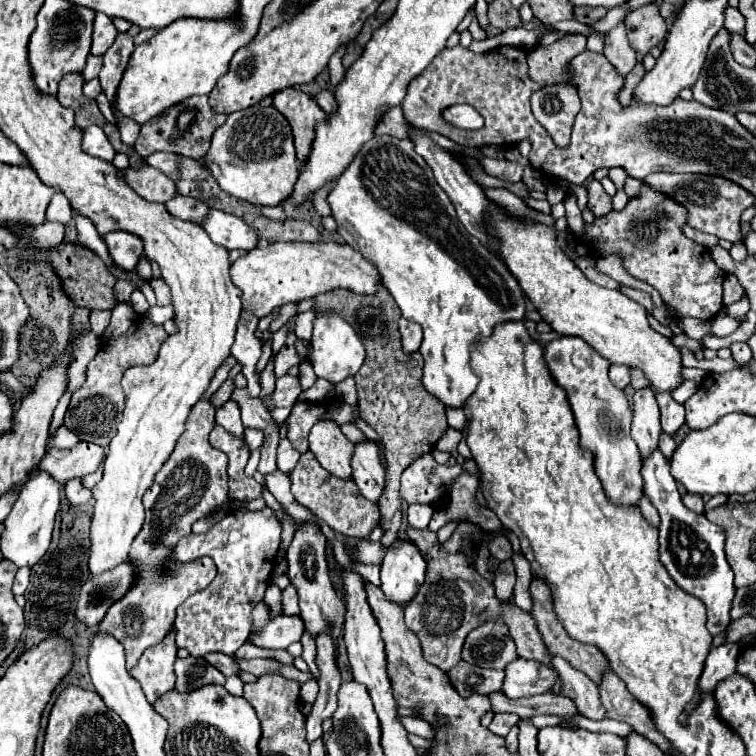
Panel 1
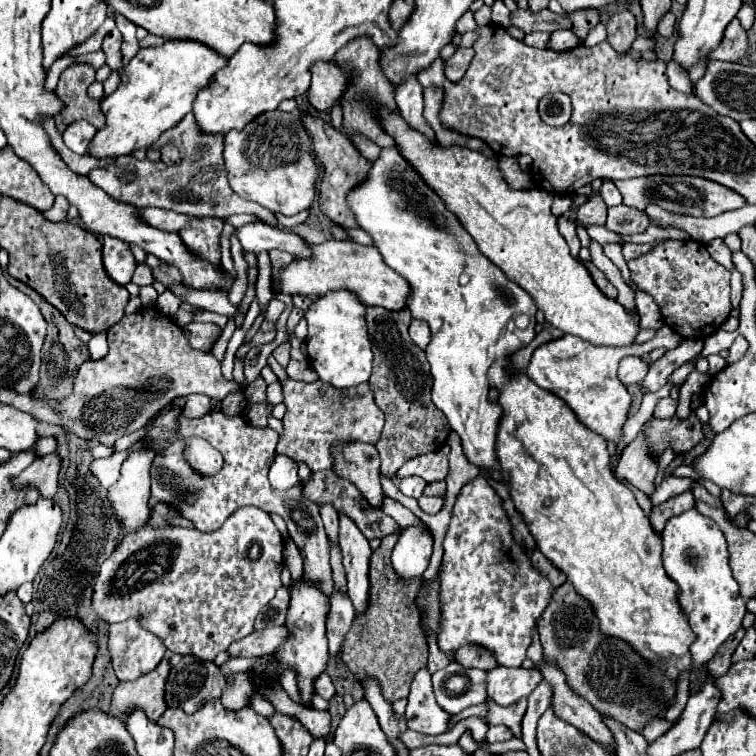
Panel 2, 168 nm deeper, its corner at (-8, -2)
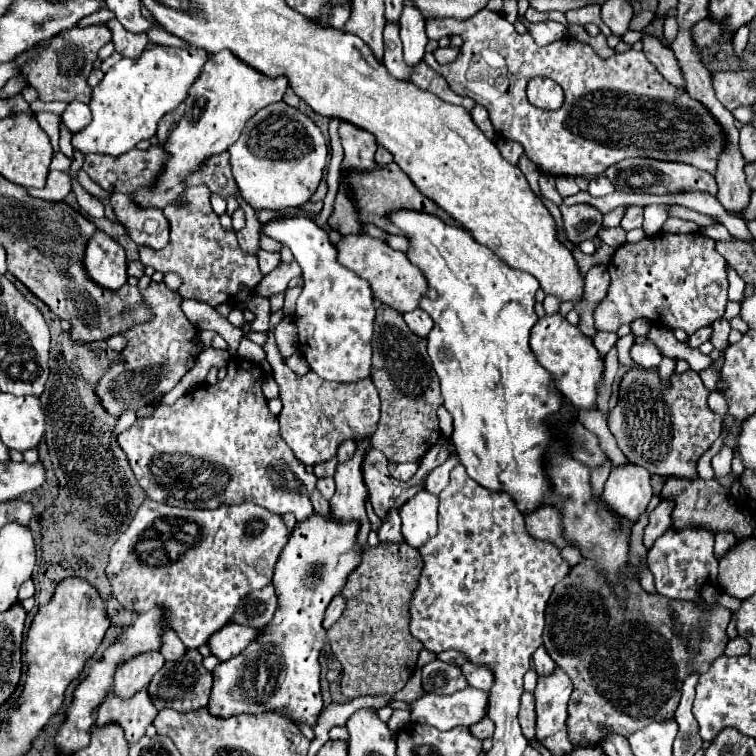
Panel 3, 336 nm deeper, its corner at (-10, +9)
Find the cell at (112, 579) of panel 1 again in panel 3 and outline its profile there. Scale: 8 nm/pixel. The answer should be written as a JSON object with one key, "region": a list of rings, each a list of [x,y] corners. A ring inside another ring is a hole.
{"region":[[[143,501],[143,505],[139,507],[135,519],[131,521],[129,529],[125,533],[119,535],[119,539],[115,541],[115,545],[111,547],[111,553],[109,553],[109,565],[105,569],[107,577],[109,577],[109,583],[113,587],[113,597],[129,611],[133,613],[145,613],[149,609],[161,609],[163,611],[163,617],[161,617],[161,627],[163,629],[171,629],[177,633],[177,637],[183,641],[185,647],[201,647],[201,645],[207,645],[211,635],[217,633],[221,627],[233,623],[233,617],[237,613],[237,607],[239,603],[243,601],[243,597],[247,597],[251,591],[257,591],[257,589],[263,589],[271,583],[273,579],[273,569],[279,561],[279,553],[283,551],[283,547],[287,545],[287,527],[283,525],[281,517],[263,509],[261,505],[255,505],[255,503],[241,503],[241,505],[223,505],[219,509],[177,509],[177,507],[171,507],[171,505],[161,505],[157,501]]]}

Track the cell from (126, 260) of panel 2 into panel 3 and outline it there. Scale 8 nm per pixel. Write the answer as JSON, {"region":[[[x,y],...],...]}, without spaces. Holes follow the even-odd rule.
{"region":[[[95,231],[87,243],[85,253],[87,273],[105,289],[119,289],[127,283],[127,255],[125,249],[105,231]]]}

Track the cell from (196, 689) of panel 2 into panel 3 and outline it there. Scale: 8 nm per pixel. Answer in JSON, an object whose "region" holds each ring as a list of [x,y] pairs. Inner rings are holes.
{"region":[[[187,649],[185,655],[177,661],[165,661],[165,665],[155,673],[155,677],[149,683],[151,699],[155,701],[157,709],[177,709],[181,713],[201,709],[209,703],[211,697],[211,685],[213,685],[213,673],[203,667],[203,657],[197,649]]]}

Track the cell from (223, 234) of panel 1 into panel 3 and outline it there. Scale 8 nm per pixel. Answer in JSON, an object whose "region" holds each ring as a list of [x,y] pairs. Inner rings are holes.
{"region":[[[275,219],[263,223],[263,233],[291,249],[303,269],[303,293],[297,299],[295,325],[299,329],[299,351],[311,369],[327,381],[351,383],[371,375],[371,337],[373,337],[373,291],[365,279],[337,263],[335,245],[327,233],[311,219]]]}

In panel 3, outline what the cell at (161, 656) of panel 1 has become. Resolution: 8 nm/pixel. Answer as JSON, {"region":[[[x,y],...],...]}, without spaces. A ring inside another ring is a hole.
{"region":[[[147,687],[137,691],[133,697],[123,699],[117,693],[109,693],[105,703],[99,707],[99,717],[95,725],[103,725],[107,721],[115,721],[125,729],[125,737],[129,743],[137,743],[143,735],[147,725],[153,723],[157,715],[157,707],[153,705]]]}

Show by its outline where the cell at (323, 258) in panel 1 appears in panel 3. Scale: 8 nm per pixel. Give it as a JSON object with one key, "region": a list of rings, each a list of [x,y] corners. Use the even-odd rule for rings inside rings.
{"region":[[[365,233],[341,237],[341,241],[337,243],[337,261],[343,267],[355,271],[359,277],[367,279],[373,289],[373,295],[381,303],[397,309],[399,313],[415,309],[419,305],[419,299],[429,291],[425,275],[415,265],[411,265],[401,251],[395,251],[385,241],[369,237]]]}

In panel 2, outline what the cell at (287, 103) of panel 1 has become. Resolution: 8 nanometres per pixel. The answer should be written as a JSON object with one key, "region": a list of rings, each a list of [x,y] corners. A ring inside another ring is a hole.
{"region":[[[303,116],[303,124],[311,136],[313,142],[313,156],[317,158],[317,162],[323,168],[323,178],[319,184],[319,206],[321,212],[327,214],[335,224],[343,226],[343,228],[359,228],[357,220],[351,212],[351,208],[347,206],[347,192],[353,190],[355,186],[359,186],[367,176],[369,176],[369,168],[371,162],[365,160],[357,148],[353,146],[353,142],[339,130],[333,130],[331,124],[323,122],[319,116]]]}

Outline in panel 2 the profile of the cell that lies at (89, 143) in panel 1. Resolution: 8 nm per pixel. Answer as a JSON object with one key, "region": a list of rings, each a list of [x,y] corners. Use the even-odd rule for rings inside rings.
{"region":[[[77,120],[75,124],[69,124],[69,128],[63,132],[63,142],[67,148],[71,148],[77,154],[87,154],[87,146],[91,138],[95,136],[97,128],[93,128],[85,120]]]}

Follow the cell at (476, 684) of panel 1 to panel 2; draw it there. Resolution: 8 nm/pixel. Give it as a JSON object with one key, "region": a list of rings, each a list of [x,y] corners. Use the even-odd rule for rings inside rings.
{"region":[[[451,662],[447,668],[433,674],[433,692],[437,704],[451,712],[459,714],[461,710],[485,702],[485,672],[475,668],[461,668]]]}

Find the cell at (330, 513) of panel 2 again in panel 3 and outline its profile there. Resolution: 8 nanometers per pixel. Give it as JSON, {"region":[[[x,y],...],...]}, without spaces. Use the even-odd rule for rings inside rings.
{"region":[[[331,477],[319,479],[319,481],[317,481],[317,489],[319,489],[319,493],[329,501],[329,499],[333,497],[333,493],[335,493],[335,481],[333,481]]]}

